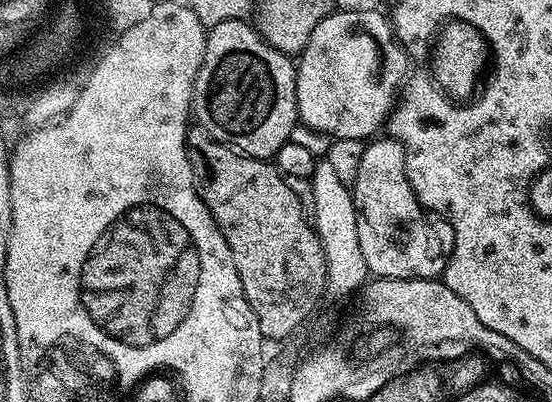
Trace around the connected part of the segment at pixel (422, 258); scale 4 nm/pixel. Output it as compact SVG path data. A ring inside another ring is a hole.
M380 139L365 143L358 178L350 188L357 212L358 241L368 271L386 280L437 279L446 260L432 249L432 236L424 221L426 209L418 202L406 174L404 147L394 139Z

